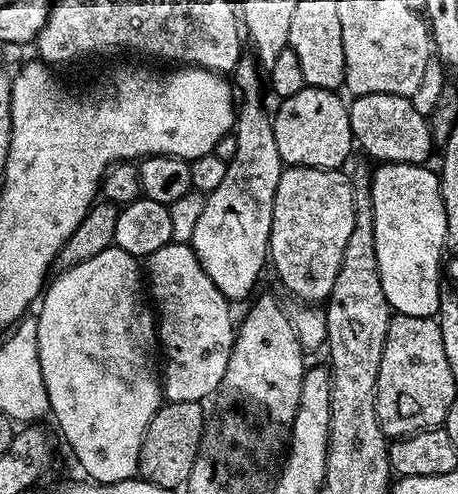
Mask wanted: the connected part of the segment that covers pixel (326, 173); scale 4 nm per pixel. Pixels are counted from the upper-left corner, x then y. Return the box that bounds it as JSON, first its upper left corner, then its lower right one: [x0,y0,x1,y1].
[269,165,356,303]

